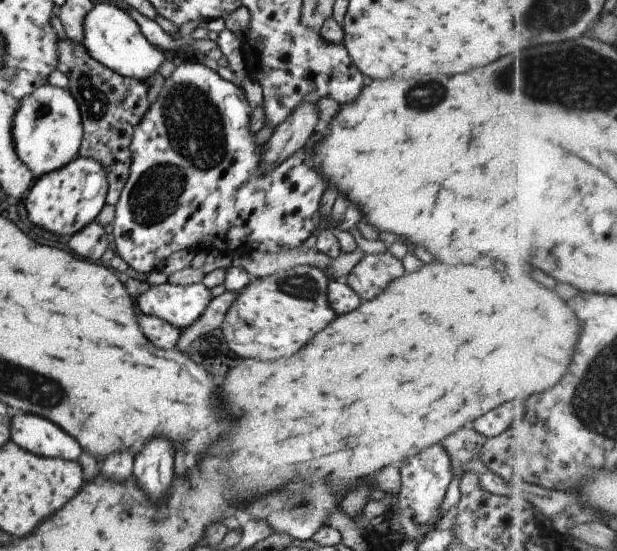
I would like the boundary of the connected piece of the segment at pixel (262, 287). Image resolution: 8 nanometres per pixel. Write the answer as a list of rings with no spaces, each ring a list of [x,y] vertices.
[[[307,265],[250,279],[232,300],[218,328],[227,348],[241,358],[275,360],[291,356],[336,315],[326,297],[328,282],[322,271]]]

